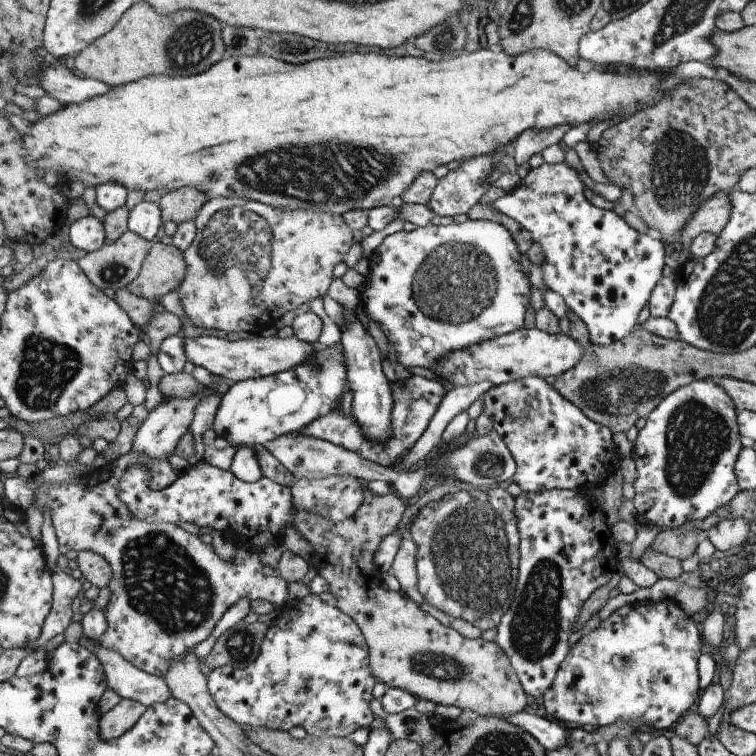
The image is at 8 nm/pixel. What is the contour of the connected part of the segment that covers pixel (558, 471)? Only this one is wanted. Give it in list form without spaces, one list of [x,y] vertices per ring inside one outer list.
[[[525,377],[516,381],[503,383],[502,385],[495,385],[484,394],[484,401],[484,412],[493,419],[494,430],[505,439],[507,446],[511,449],[516,463],[518,464],[517,472],[512,480],[521,488],[522,492],[541,493],[551,489],[575,490],[578,486],[581,486],[581,484],[603,485],[603,482],[609,478],[610,474],[619,468],[621,456],[618,454],[613,440],[611,439],[612,432],[610,431],[610,427],[601,426],[599,423],[594,423],[591,419],[588,419],[586,415],[583,414],[583,411],[579,410],[578,406],[575,406],[574,403],[563,398],[553,386],[545,382],[543,377]]]

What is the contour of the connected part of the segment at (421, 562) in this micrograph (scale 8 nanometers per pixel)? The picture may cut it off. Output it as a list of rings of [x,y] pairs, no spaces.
[[[497,486],[494,488],[471,487],[471,489],[462,490],[459,493],[447,494],[439,501],[429,501],[423,508],[420,509],[418,515],[413,520],[410,532],[419,546],[417,555],[419,586],[421,592],[426,596],[426,602],[431,604],[433,607],[440,609],[445,614],[454,618],[461,618],[485,632],[485,630],[489,630],[491,628],[497,629],[502,621],[502,618],[506,616],[506,612],[513,604],[516,590],[518,588],[519,567],[522,557],[522,554],[520,553],[522,535],[520,534],[518,527],[516,497],[511,496],[511,494],[507,492],[506,488]]]

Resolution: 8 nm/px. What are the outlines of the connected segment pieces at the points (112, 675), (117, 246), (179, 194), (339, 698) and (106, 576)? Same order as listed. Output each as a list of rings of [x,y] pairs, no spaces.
[[[99,641],[93,642],[91,653],[103,664],[109,688],[116,690],[123,699],[139,701],[150,707],[173,697],[165,677],[149,674],[116,650],[104,647]]]
[[[128,230],[121,235],[117,242],[107,243],[98,251],[87,253],[77,261],[82,266],[85,274],[91,279],[91,282],[94,282],[99,288],[111,288],[116,292],[119,289],[127,289],[140,275],[153,243],[140,234]]]
[[[193,187],[165,192],[160,202],[162,219],[165,223],[171,220],[177,224],[195,221],[208,200],[208,194]]]
[[[311,592],[283,606],[270,625],[255,662],[244,669],[225,665],[210,670],[208,678],[208,686],[219,708],[241,726],[262,726],[284,731],[301,726],[307,734],[319,738],[351,737],[359,728],[369,730],[376,719],[371,710],[371,700],[379,680],[370,667],[370,646],[362,627],[350,614],[345,614],[337,606],[329,606]]]
[[[81,551],[77,554],[76,560],[77,574],[82,579],[88,580],[99,588],[110,586],[114,570],[111,563],[103,558],[103,555],[95,551]]]

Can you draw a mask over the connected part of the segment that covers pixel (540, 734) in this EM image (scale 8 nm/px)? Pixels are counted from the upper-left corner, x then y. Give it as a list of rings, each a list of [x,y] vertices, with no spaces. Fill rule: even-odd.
[[[522,710],[504,719],[526,730],[529,734],[534,735],[546,747],[547,751],[560,747],[565,743],[566,732],[563,730],[563,725],[555,720],[551,720],[546,715],[539,715],[536,712]]]

